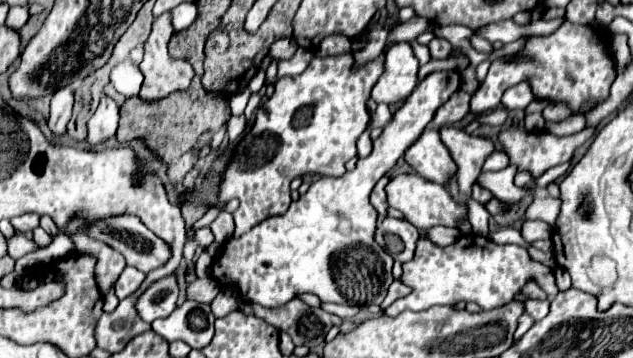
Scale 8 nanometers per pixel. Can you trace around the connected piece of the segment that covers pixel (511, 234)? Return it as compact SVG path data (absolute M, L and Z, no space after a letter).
M504 228L497 232L490 234L490 239L496 244L517 244L527 248L528 244L521 236L520 231L513 228Z

